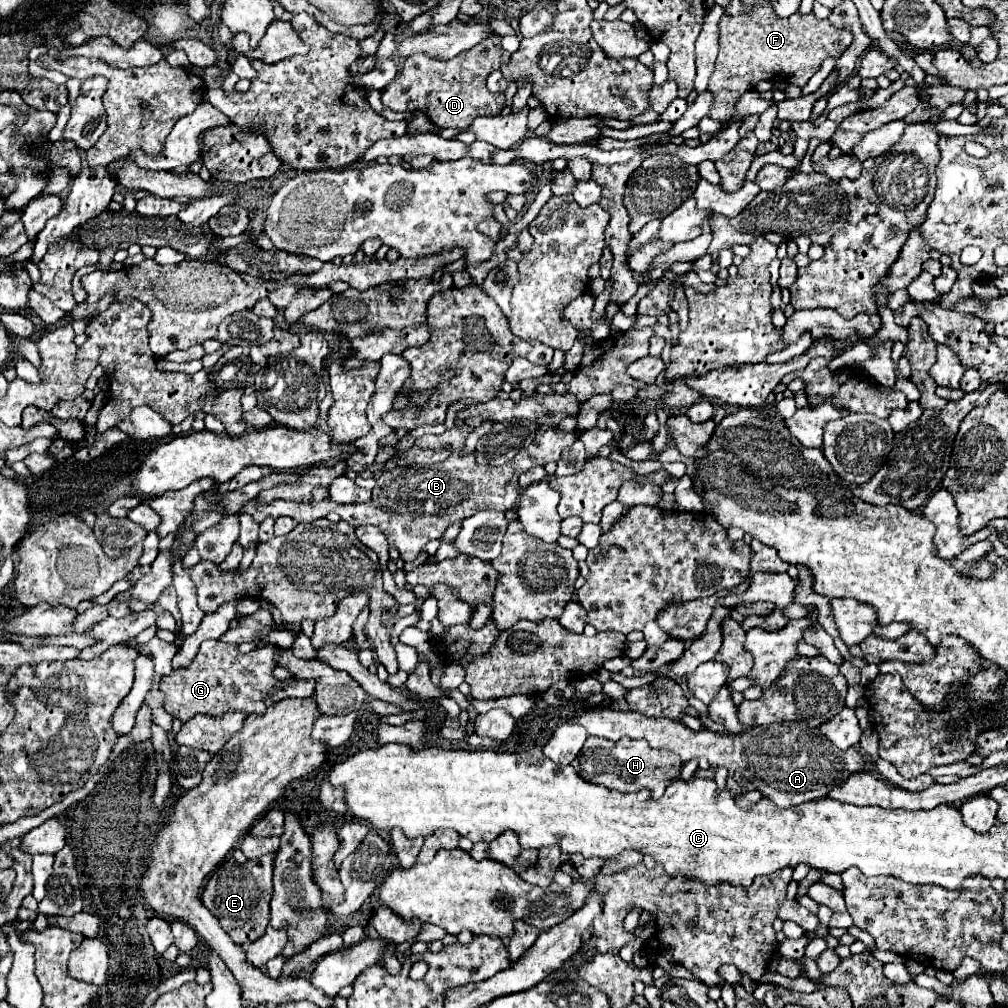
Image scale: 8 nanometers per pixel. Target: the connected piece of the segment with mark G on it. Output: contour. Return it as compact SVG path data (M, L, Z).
M208 639L200 645L198 655L192 659L188 667L180 667L170 675L162 677L160 691L166 695L164 709L178 717L182 723L192 719L194 715L224 715L242 711L248 713L264 713L266 697L272 695L280 681L274 679L274 647L268 645L264 649L254 649L250 653L236 651L234 645L228 645L218 639Z

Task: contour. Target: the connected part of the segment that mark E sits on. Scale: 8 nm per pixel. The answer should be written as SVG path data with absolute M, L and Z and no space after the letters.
M262 855L258 859L246 861L244 865L236 863L232 857L220 863L220 867L210 875L204 891L204 907L220 921L224 931L232 937L234 943L256 941L264 935L270 921L270 897L272 897L272 859L274 855Z

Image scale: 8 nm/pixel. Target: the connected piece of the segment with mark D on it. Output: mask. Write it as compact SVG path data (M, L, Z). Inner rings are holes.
M500 35L486 37L468 51L462 51L450 61L434 61L424 53L408 57L394 81L382 91L382 105L386 109L404 113L404 111L424 112L436 127L454 127L466 129L476 117L498 115L504 107L500 95L492 95L486 89L486 79L492 71L504 67L510 61L510 53L502 49Z

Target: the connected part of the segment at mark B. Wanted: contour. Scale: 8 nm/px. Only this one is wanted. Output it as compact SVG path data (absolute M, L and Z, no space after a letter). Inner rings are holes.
M460 425L460 427L448 429L442 435L424 435L416 439L414 447L450 449L450 457L444 463L436 463L436 465L394 467L390 471L382 471L382 475L376 481L376 487L372 489L370 503L354 503L354 505L340 505L334 501L294 503L294 501L282 501L282 499L264 503L262 499L252 499L236 515L248 513L256 523L262 523L268 517L276 519L282 515L288 515L298 523L312 523L320 517L326 517L328 513L338 513L340 519L348 521L352 527L362 527L362 525L378 527L388 537L388 543L398 549L404 561L414 561L428 541L440 539L440 535L444 533L448 525L462 521L482 509L506 511L506 509L512 509L514 505L518 507L522 497L518 477L530 467L546 465L548 461L558 461L562 451L576 441L574 433L560 433L560 431L548 429L544 433L538 433L528 447L520 449L516 459L508 461L502 467L494 467L494 465L478 465L474 451L470 455L462 455L466 437L470 433L472 433L472 427Z

